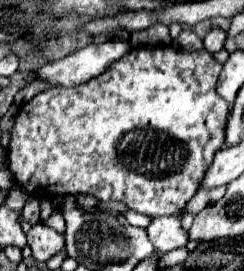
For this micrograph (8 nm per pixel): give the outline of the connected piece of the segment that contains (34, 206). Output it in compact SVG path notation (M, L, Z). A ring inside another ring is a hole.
M36 198L28 200L26 206L24 206L24 210L22 210L22 216L24 216L24 220L28 220L30 224L38 224L38 222L40 222L40 202L38 202Z

